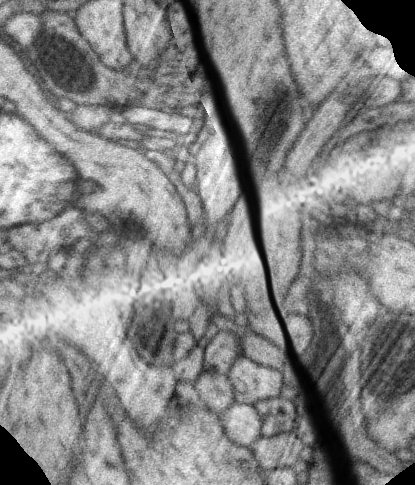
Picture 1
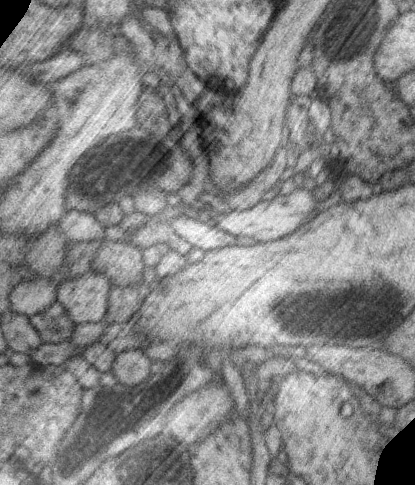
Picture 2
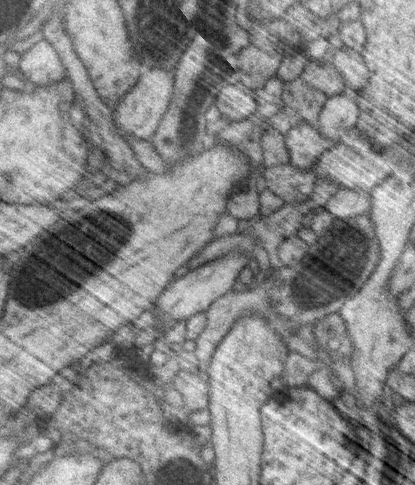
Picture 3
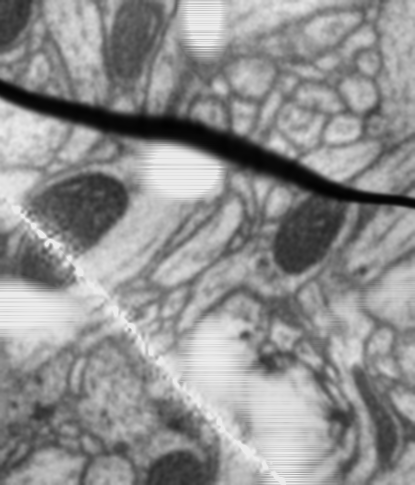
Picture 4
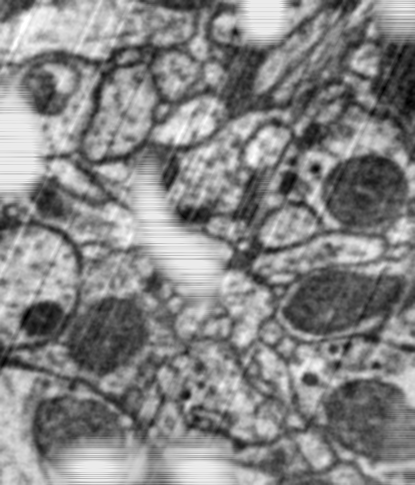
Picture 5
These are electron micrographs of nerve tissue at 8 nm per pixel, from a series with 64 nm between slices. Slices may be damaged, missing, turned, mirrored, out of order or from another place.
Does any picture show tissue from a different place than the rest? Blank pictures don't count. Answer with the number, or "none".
5

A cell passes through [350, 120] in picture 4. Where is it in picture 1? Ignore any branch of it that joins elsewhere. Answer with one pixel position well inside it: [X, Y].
[242, 424]

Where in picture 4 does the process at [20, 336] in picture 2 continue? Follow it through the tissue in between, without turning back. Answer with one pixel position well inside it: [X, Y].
[315, 96]

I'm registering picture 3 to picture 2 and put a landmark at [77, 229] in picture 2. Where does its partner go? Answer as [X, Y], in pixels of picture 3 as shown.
[344, 203]

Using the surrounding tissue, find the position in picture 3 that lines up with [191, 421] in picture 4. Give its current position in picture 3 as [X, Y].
[192, 429]

